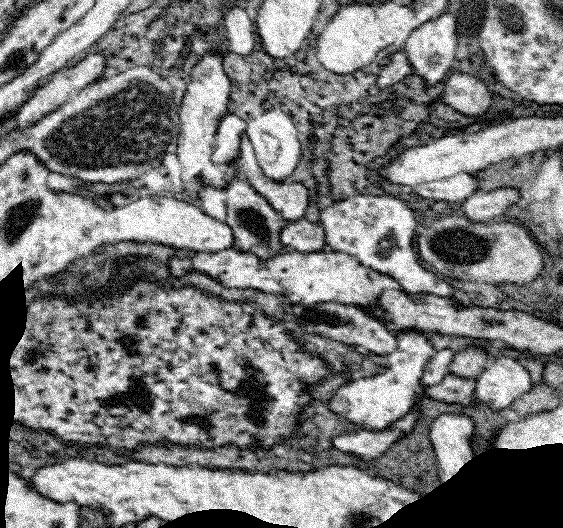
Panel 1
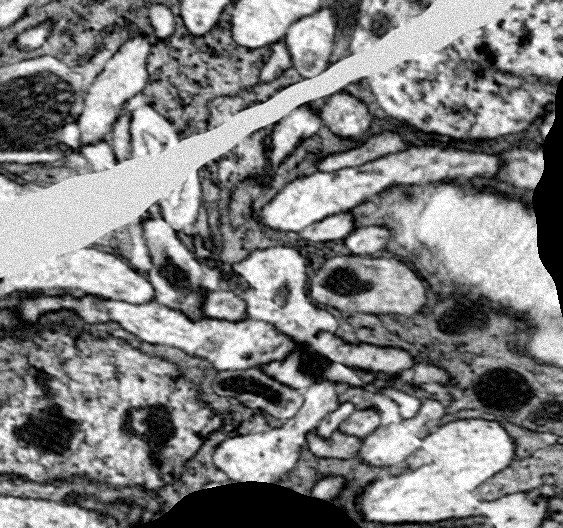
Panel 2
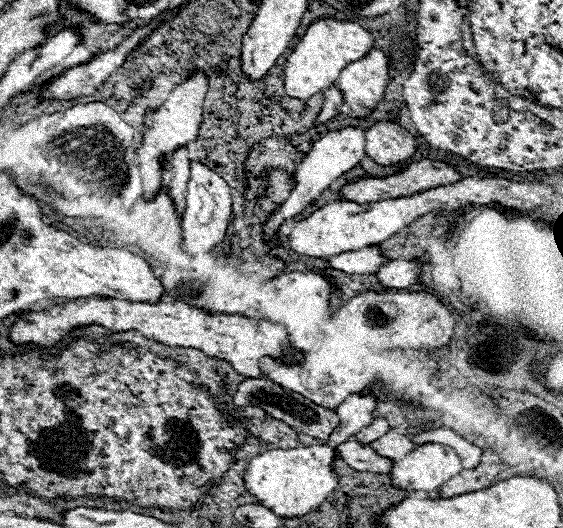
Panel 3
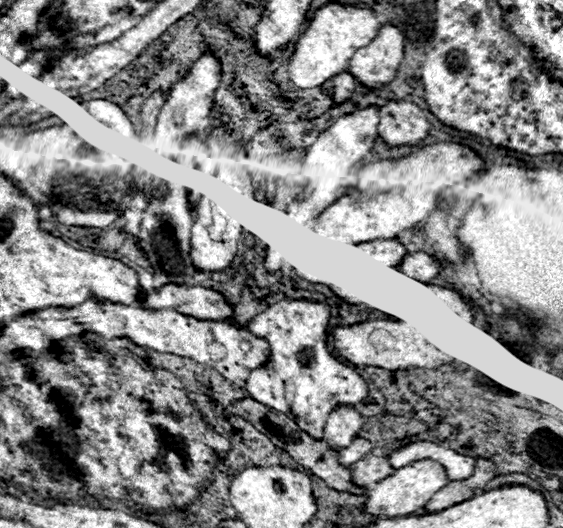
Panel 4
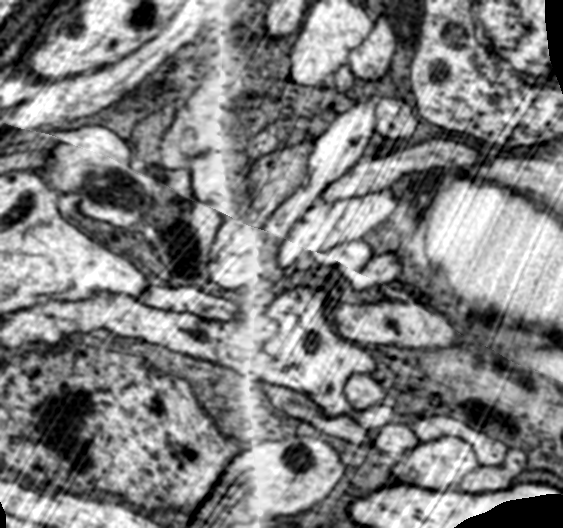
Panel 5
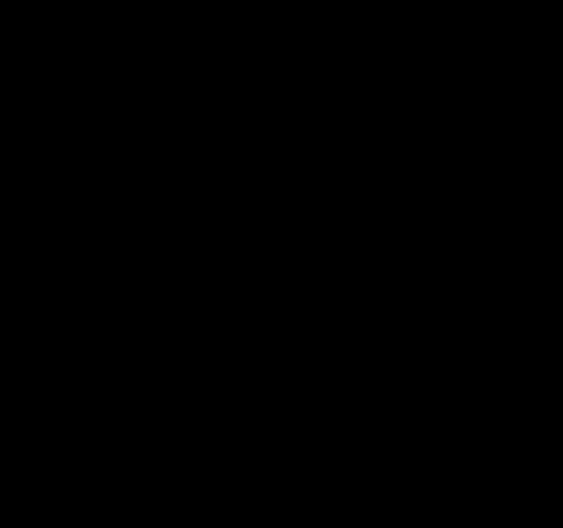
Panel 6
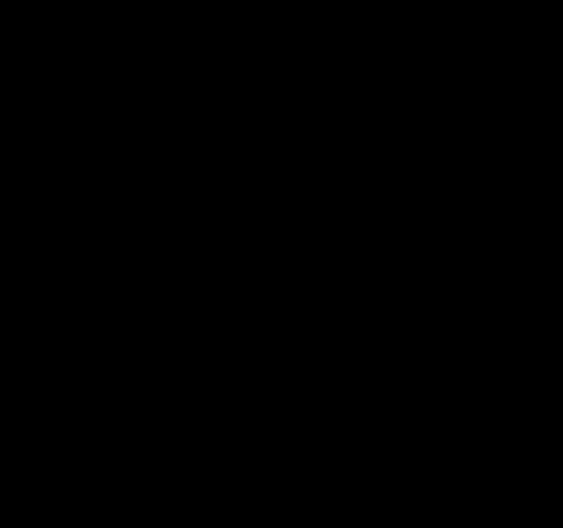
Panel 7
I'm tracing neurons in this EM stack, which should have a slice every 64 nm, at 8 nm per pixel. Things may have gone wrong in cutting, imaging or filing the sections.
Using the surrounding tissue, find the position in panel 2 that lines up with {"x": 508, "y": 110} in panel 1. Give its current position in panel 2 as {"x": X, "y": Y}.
{"x": 389, "y": 140}

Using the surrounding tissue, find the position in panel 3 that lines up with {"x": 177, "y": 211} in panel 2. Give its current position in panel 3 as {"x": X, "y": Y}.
{"x": 205, "y": 226}

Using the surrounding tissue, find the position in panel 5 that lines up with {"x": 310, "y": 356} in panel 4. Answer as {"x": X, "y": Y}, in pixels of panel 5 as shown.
{"x": 319, "y": 335}

